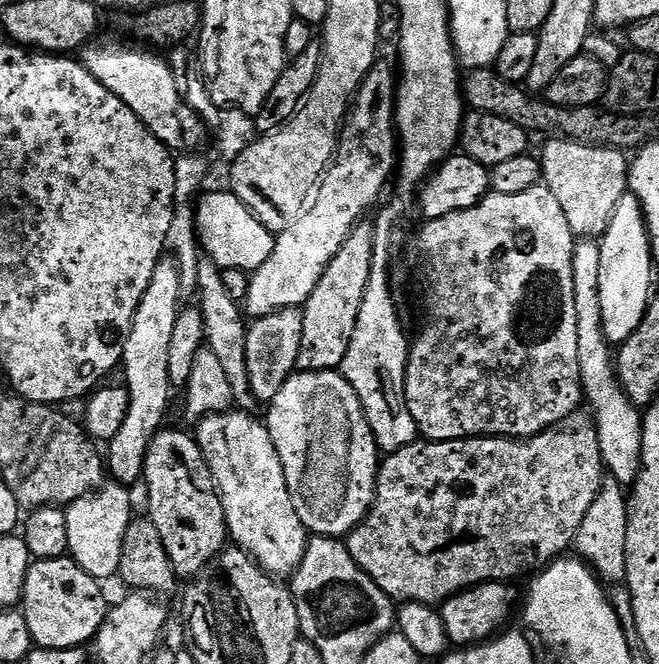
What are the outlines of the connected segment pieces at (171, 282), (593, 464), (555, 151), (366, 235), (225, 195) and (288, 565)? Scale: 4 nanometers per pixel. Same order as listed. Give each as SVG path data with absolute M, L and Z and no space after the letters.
M161 258L154 270L154 278L150 278L150 286L134 314L134 322L130 326L130 338L126 338L126 346L124 347L122 373L124 372L125 381L123 380L123 383L129 394L129 410L122 428L107 445L108 452L106 448L106 468L111 479L117 484L132 486L135 480L137 483L143 477L144 463L150 442L156 437L156 433L165 427L164 415L168 412L168 392L170 392L167 374L170 338L173 337L176 315L182 308L180 299L182 299L182 293L176 261L172 258Z
M573 414L554 428L536 436L527 437L526 442L520 438L502 436L473 436L471 440L433 440L431 442L413 442L397 452L389 452L383 457L376 474L376 497L372 499L372 508L366 518L346 537L346 545L354 562L378 584L382 591L396 602L412 601L431 606L439 606L451 596L457 596L472 588L475 584L489 582L512 582L515 576L543 570L553 560L563 557L564 552L573 547L578 526L590 510L590 502L598 496L598 490L606 479L606 469L600 457L596 425L587 415Z
M563 138L549 139L544 153L539 153L542 184L558 198L562 214L577 238L600 238L610 226L620 199L628 192L630 160L619 148L598 148Z
M361 222L352 229L346 242L342 242L342 248L326 266L326 274L318 278L314 294L310 294L310 298L302 306L302 350L298 350L296 363L299 371L334 372L343 365L346 350L350 350L350 342L354 338L358 310L362 310L362 298L370 282L373 252L372 224Z
M231 190L207 192L205 191L199 197L198 203L195 205L195 231L201 240L203 251L210 257L212 263L221 270L233 268L249 274L256 272L260 260L256 258L240 260L240 252L270 253L274 250L276 236L269 228L262 226L262 222L258 222L258 218L236 197L235 192Z
M243 410L219 412L199 421L194 435L216 483L231 543L247 552L268 575L288 578L299 570L310 533L294 510L268 425L259 424L256 418Z

